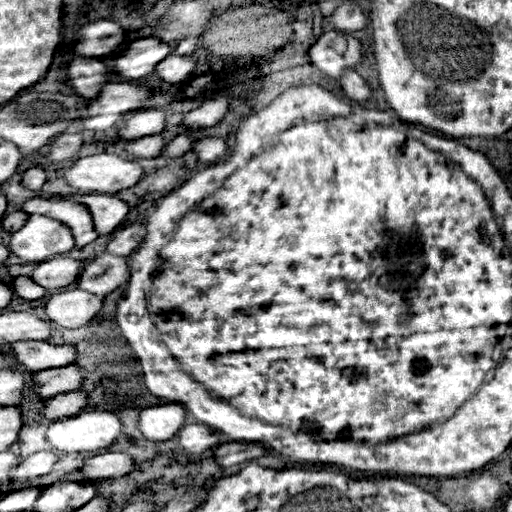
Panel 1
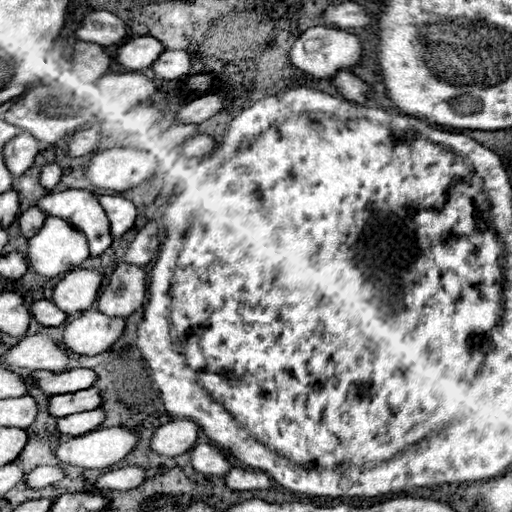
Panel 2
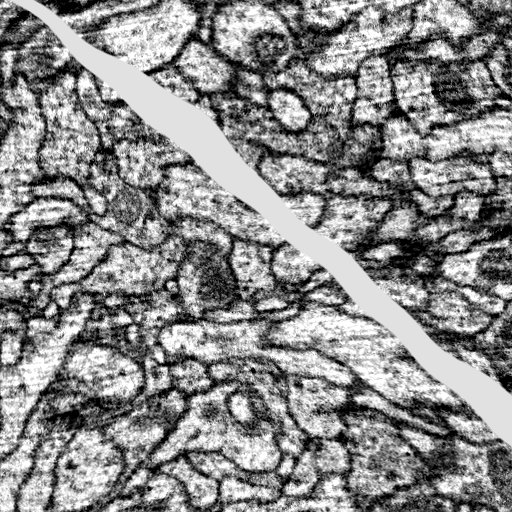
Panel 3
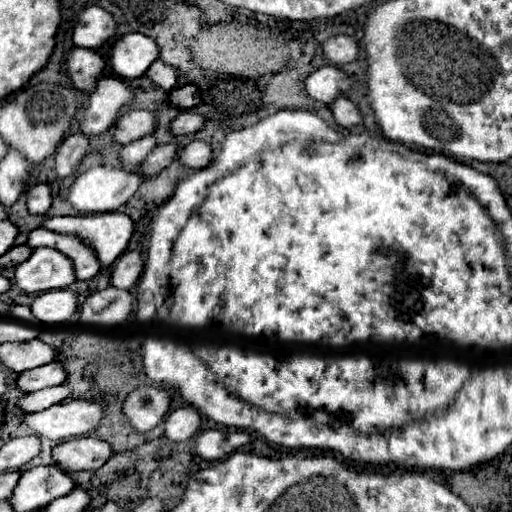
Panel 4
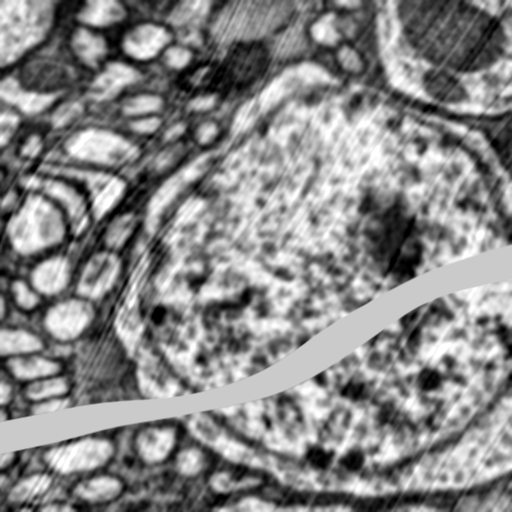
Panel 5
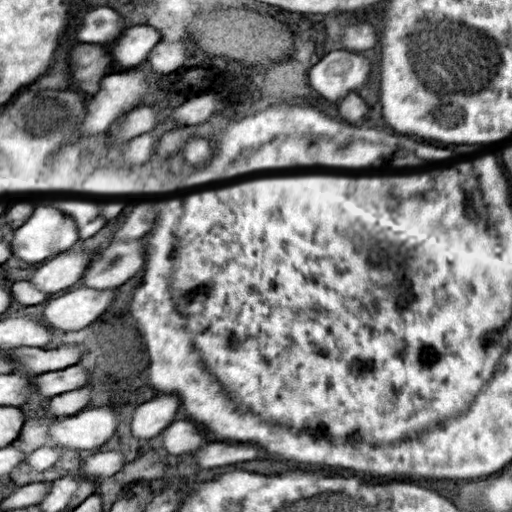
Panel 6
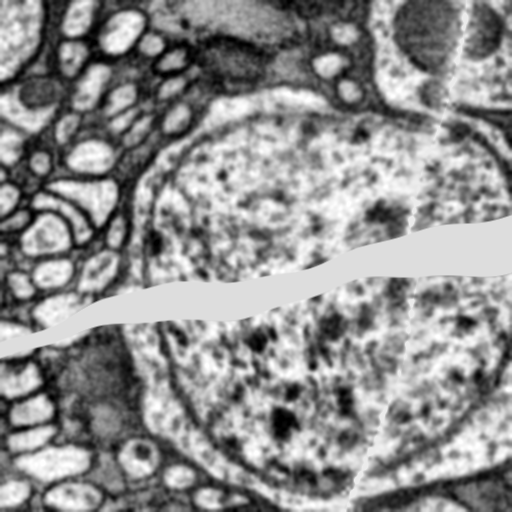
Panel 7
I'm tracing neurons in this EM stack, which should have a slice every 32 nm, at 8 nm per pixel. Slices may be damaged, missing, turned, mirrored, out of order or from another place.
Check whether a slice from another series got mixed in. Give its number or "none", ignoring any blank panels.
3

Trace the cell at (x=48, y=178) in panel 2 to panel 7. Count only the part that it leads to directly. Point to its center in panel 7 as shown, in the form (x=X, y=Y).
(x=40, y=162)

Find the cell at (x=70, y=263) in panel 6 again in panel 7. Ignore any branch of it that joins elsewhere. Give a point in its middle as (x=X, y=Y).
(x=53, y=273)

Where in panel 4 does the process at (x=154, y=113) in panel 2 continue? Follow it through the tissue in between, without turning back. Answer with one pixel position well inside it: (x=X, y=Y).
(x=136, y=124)

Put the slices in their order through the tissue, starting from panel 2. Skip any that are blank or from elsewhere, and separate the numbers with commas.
2, 6, 1, 5, 4, 7

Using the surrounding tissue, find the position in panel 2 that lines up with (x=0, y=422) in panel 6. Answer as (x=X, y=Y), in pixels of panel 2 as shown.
(x=1, y=443)

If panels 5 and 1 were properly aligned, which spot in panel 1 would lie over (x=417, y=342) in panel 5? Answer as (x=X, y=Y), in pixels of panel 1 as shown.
(x=411, y=331)

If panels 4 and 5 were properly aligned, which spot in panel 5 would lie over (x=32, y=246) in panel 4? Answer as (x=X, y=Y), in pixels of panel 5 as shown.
(x=19, y=193)

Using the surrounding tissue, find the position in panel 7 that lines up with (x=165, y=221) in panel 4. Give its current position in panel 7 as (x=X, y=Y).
(x=145, y=186)

